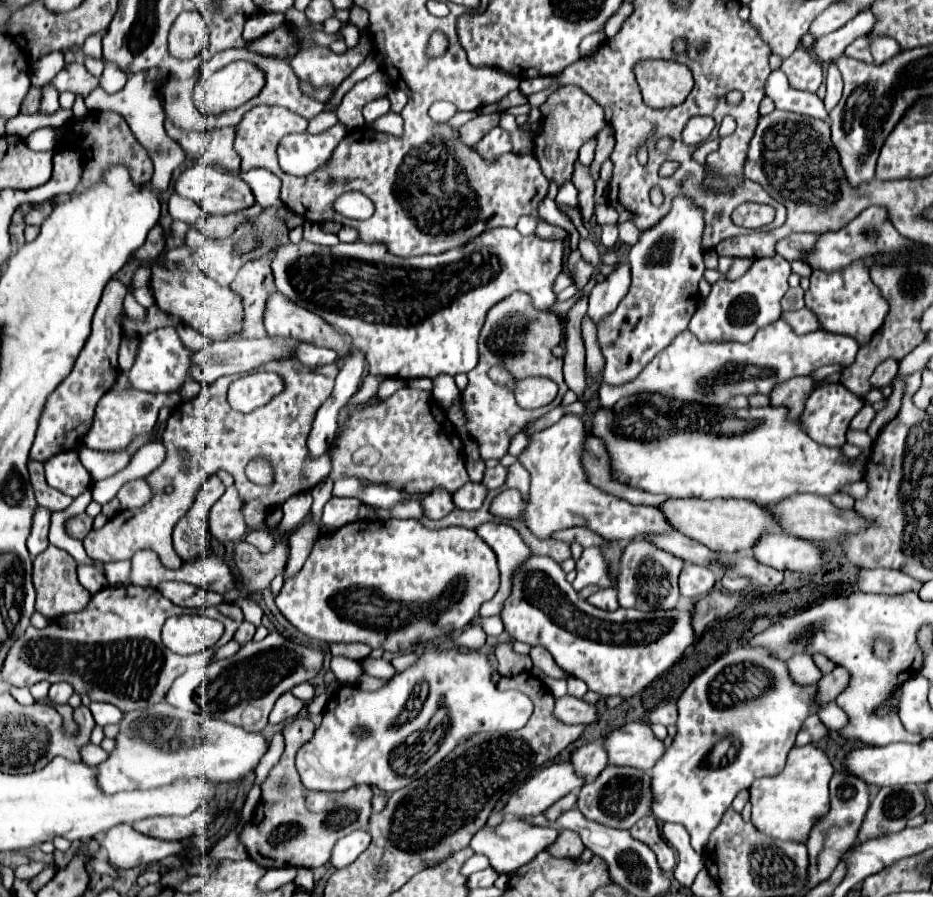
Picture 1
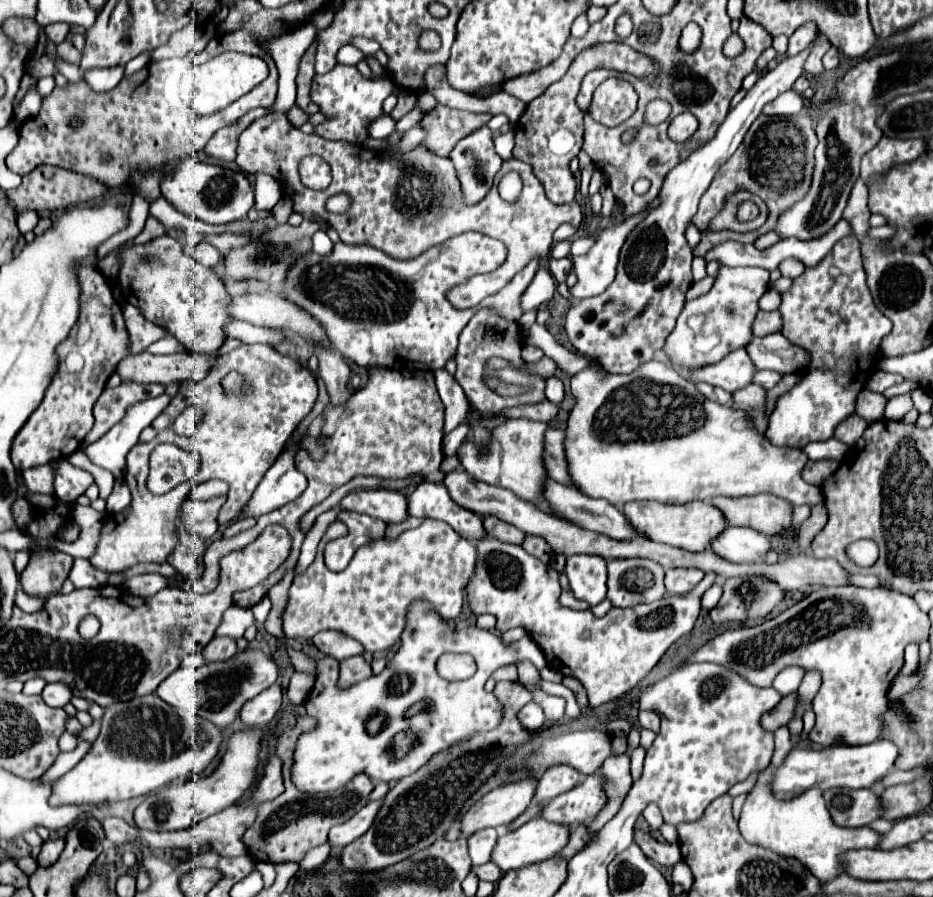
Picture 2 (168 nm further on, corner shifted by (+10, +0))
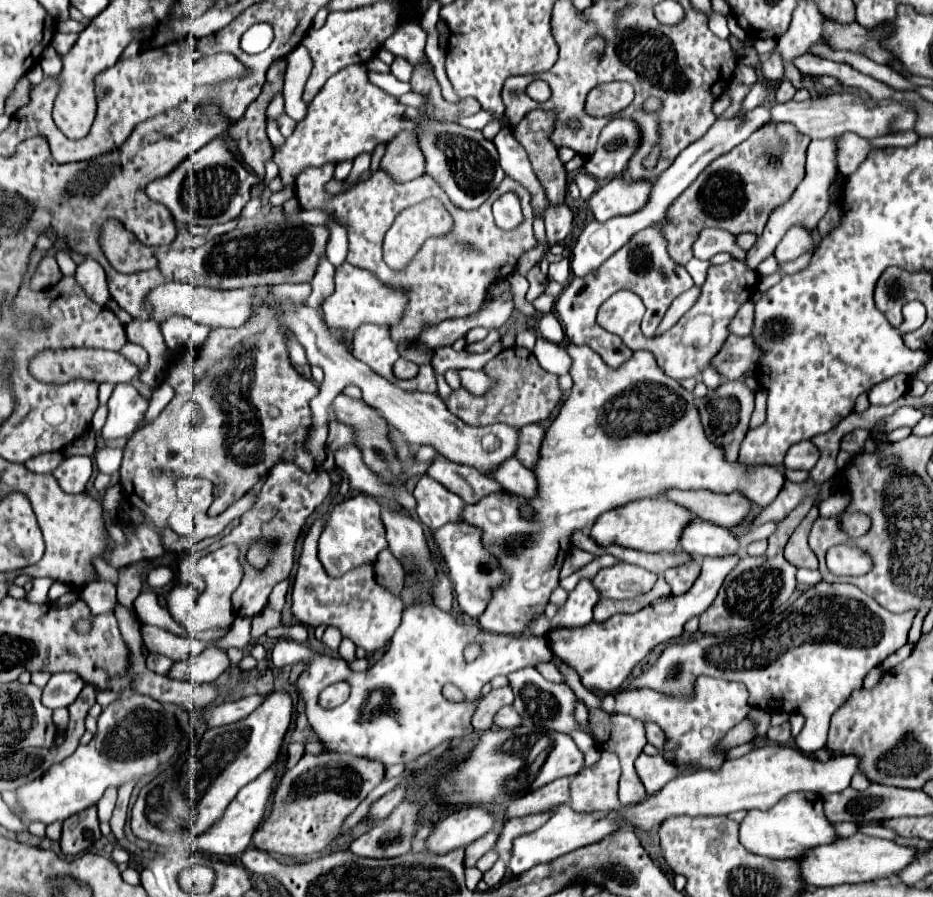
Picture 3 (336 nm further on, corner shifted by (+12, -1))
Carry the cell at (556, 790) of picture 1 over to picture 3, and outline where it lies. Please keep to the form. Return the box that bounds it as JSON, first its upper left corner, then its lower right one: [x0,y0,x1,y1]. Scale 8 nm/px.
[424,807,494,855]

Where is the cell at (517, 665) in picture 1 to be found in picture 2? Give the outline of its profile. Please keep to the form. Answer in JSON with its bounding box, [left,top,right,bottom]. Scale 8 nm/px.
[492,666,518,682]

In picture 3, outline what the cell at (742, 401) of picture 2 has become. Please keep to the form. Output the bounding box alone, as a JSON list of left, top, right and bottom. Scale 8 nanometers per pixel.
[696,379,754,463]

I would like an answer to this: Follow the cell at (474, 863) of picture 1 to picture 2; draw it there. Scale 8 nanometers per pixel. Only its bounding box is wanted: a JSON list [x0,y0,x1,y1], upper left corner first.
[468,828,498,864]

